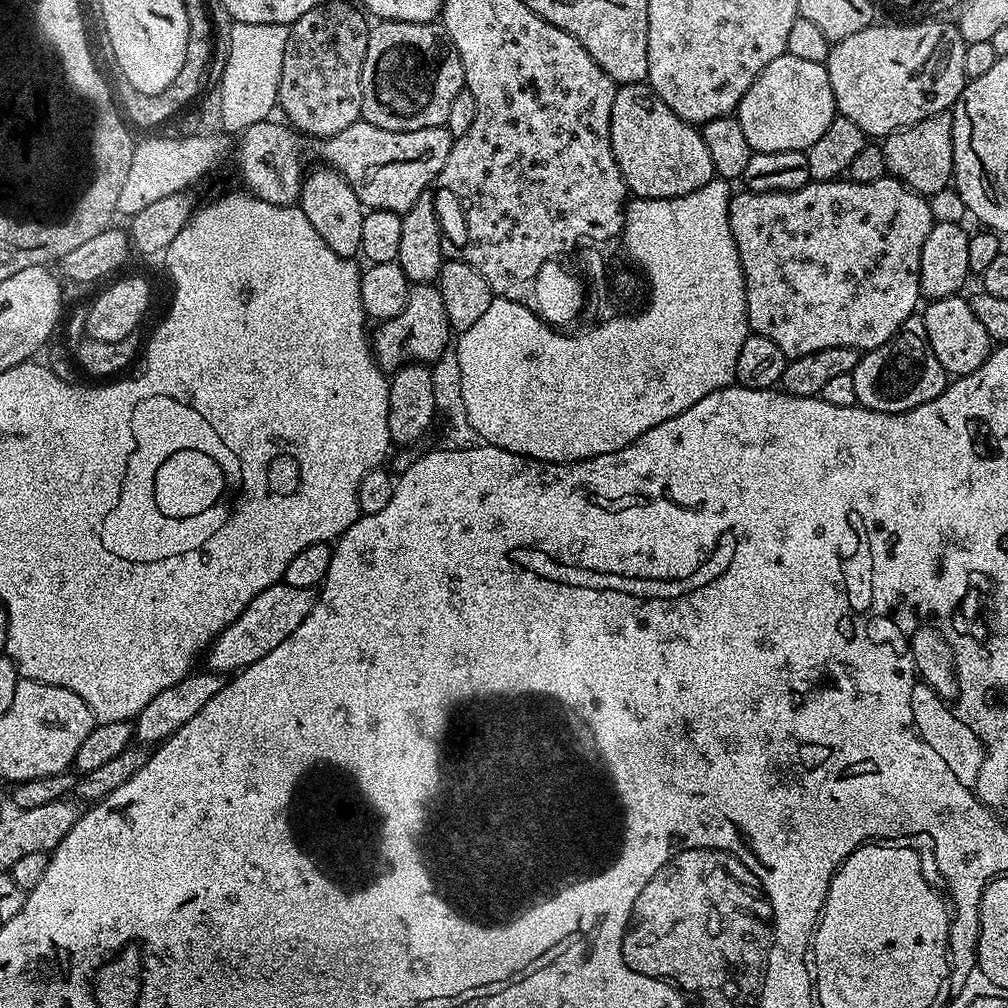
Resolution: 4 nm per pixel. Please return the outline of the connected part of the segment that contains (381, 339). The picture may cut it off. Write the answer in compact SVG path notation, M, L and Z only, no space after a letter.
M435 283L412 284L408 290L408 301L404 309L394 318L383 321L380 328L371 333L372 355L376 363L385 370L402 368L406 364L431 365L444 352L448 344L448 319L446 306L442 306L442 294Z

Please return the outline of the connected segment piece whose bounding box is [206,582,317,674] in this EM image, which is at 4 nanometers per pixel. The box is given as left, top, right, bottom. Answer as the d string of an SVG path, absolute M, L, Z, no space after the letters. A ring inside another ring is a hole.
M283 582L262 590L262 594L258 594L258 598L254 598L254 602L250 602L250 606L242 610L242 614L238 614L230 626L226 626L226 630L216 635L206 652L207 667L221 674L235 674L258 662L258 658L270 654L278 642L286 642L286 638L290 638L290 634L302 626L316 598L317 593L313 589L290 586Z

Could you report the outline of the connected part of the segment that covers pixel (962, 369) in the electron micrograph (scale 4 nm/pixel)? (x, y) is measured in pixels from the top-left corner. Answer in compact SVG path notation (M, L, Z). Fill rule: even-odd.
M963 295L947 296L937 300L928 300L922 308L922 319L926 326L926 338L930 342L930 350L934 350L934 358L942 362L944 371L949 377L959 378L978 370L982 362L992 353L994 341L986 334L982 322L978 322L971 303L963 300Z

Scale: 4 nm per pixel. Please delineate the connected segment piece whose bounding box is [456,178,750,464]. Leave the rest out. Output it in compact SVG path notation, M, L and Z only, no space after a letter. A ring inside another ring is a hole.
M713 178L710 182L706 182L706 186L702 186L698 190L694 190L690 194L682 194L678 198L670 198L669 200L642 200L639 198L629 199L624 210L624 221L628 223L627 241L628 248L631 248L636 257L644 258L651 263L651 268L654 274L655 297L651 304L651 309L647 315L643 315L640 320L620 320L619 323L608 323L608 327L595 325L593 334L586 336L581 340L569 339L563 331L557 330L551 324L545 323L540 319L539 315L527 303L519 304L516 300L504 300L508 298L494 298L490 302L490 306L486 310L486 314L482 314L482 318L478 318L478 322L474 322L474 326L470 326L465 332L459 333L460 341L456 344L456 364L460 367L460 396L458 395L459 403L464 405L466 410L466 418L468 425L475 430L477 437L483 443L493 444L507 452L513 452L519 456L529 456L532 460L541 460L542 462L550 462L551 464L574 464L578 460L592 460L596 456L602 454L614 454L614 450L622 450L630 442L634 442L643 432L650 430L654 426L658 426L662 422L666 422L670 418L674 418L678 414L682 414L682 410L690 410L690 406L694 406L694 402L702 402L702 398L706 398L706 394L716 392L720 388L729 387L735 381L736 367L738 366L738 354L742 350L742 342L746 342L746 338L750 335L748 326L748 307L746 306L746 286L744 285L744 271L742 270L742 262L738 258L738 246L734 246L734 234L730 234L730 202L734 195L734 188L727 180Z

